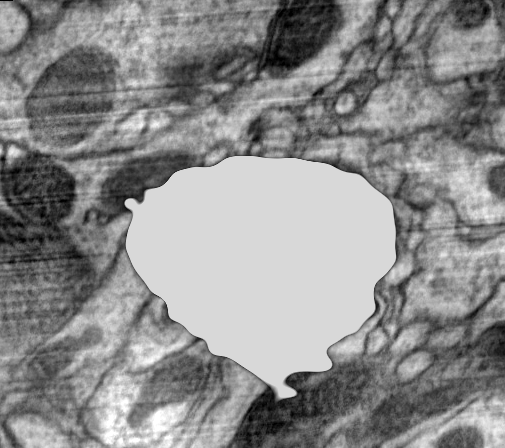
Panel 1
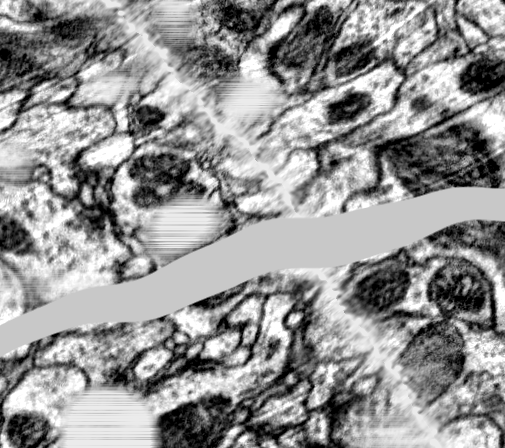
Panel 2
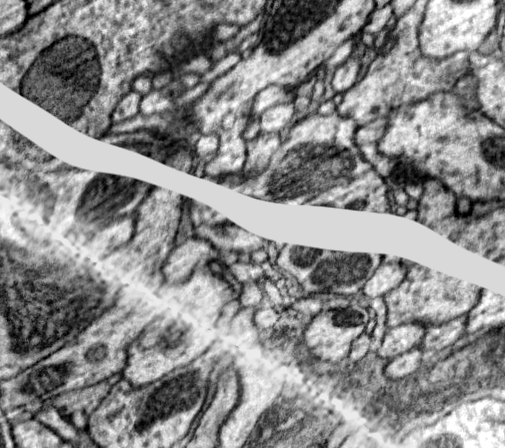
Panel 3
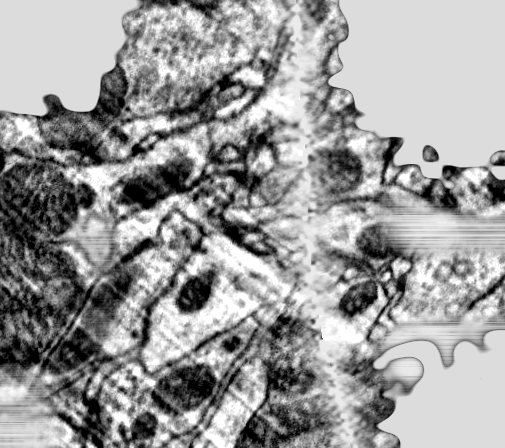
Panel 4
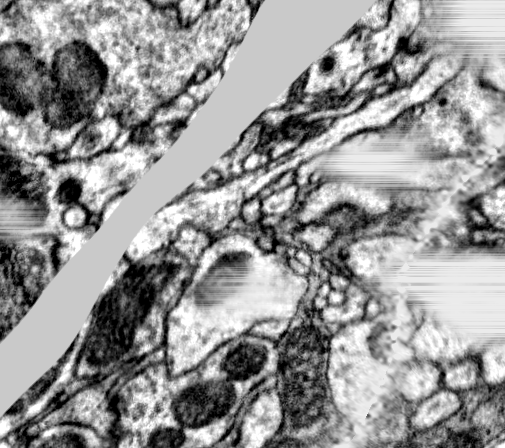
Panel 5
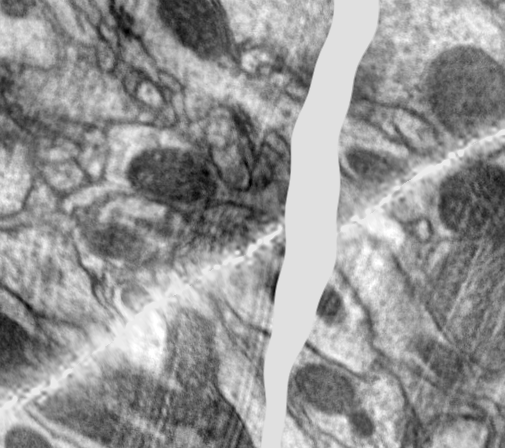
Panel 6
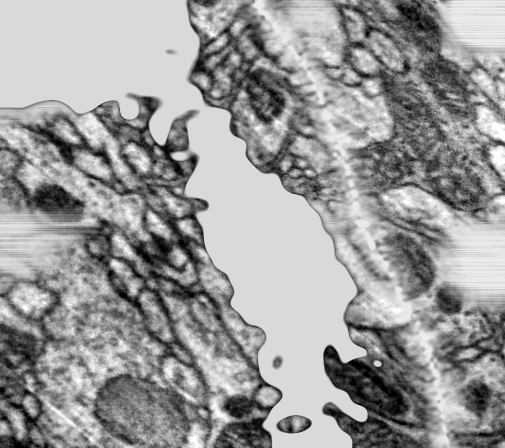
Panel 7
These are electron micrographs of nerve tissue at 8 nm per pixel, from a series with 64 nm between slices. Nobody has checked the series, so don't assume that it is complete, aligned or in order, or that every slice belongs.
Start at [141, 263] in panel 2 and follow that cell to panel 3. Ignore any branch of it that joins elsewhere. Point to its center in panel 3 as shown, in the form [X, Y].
[367, 133]

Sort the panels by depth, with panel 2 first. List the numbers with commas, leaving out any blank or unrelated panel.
2, 3, 1, 6, 4, 7, 5

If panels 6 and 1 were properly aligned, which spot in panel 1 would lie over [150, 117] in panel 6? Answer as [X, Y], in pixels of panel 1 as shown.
[344, 127]

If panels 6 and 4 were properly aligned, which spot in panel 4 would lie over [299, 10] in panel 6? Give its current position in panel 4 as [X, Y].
[203, 27]

